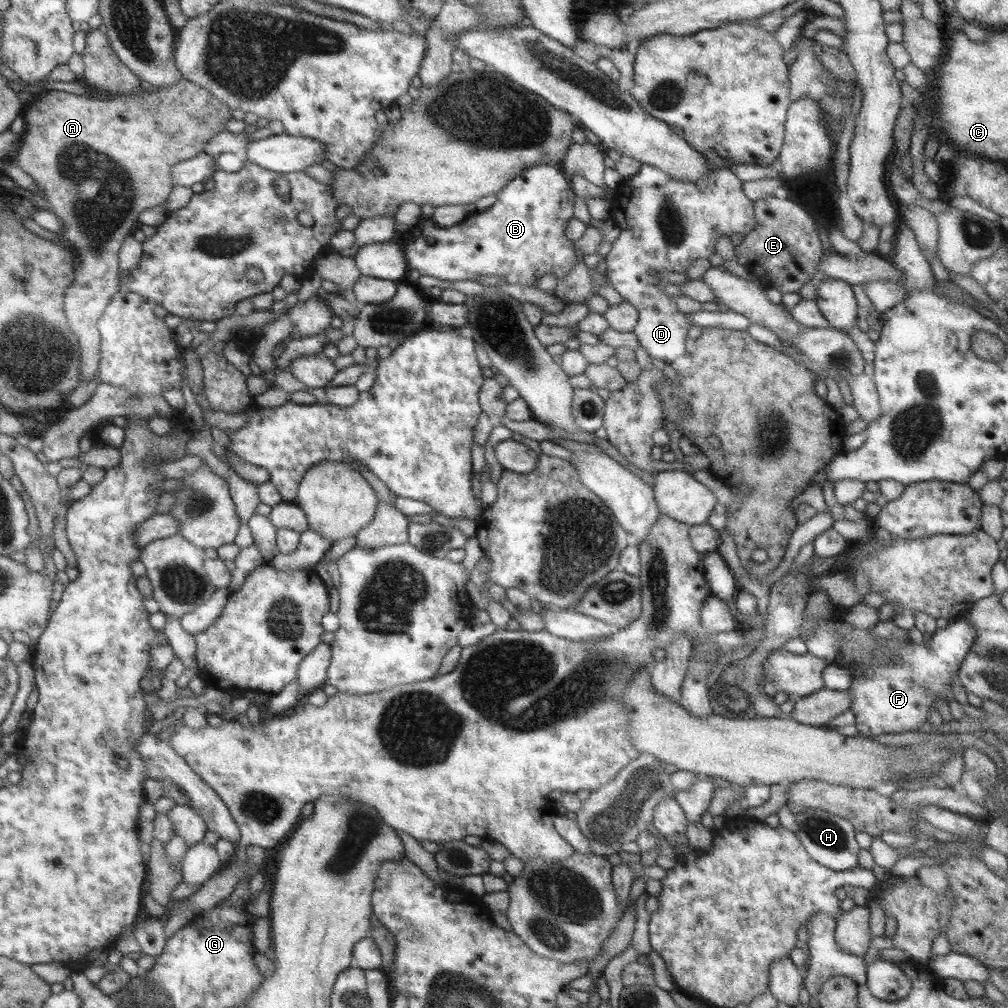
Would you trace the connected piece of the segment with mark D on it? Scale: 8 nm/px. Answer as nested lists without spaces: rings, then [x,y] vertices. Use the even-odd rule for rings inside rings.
[[[641,163],[634,175],[625,177],[623,185],[613,190],[612,204],[623,213],[622,223],[625,223],[625,228],[619,228],[617,240],[611,243],[611,249],[604,256],[607,267],[604,274],[611,286],[621,295],[621,299],[637,309],[637,322],[632,332],[651,359],[659,359],[663,363],[677,363],[677,359],[685,353],[687,330],[693,325],[689,314],[679,312],[675,308],[673,298],[665,295],[665,282],[658,277],[658,273],[673,270],[683,274],[684,268],[695,259],[708,260],[710,254],[715,253],[717,237],[738,232],[744,236],[753,229],[754,208],[752,202],[741,192],[742,183],[730,169],[713,164],[709,164],[709,173],[705,179],[691,183],[677,181],[665,171]]]

